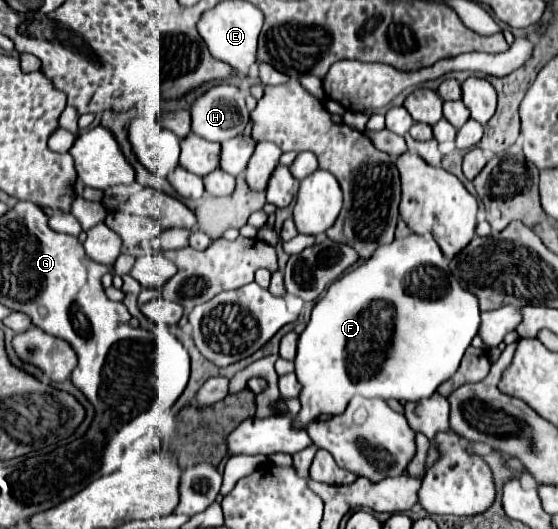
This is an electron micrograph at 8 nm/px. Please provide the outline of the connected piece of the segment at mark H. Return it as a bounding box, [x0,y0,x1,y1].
[190,84,250,144]

